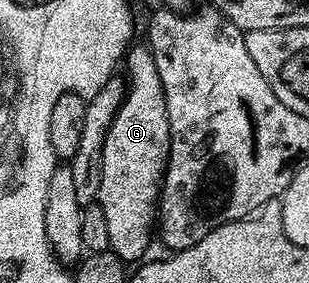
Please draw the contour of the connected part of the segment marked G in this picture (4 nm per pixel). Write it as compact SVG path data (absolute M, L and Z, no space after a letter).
M147 45L129 46L126 52L126 67L132 74L132 83L127 84L126 94L120 100L120 108L108 127L100 154L100 194L98 202L102 213L106 213L106 225L110 232L110 249L125 264L140 260L146 247L154 239L154 228L158 223L160 188L164 185L164 170L168 167L170 153L170 121L166 113L166 97L162 89L160 74L156 71L152 50Z

